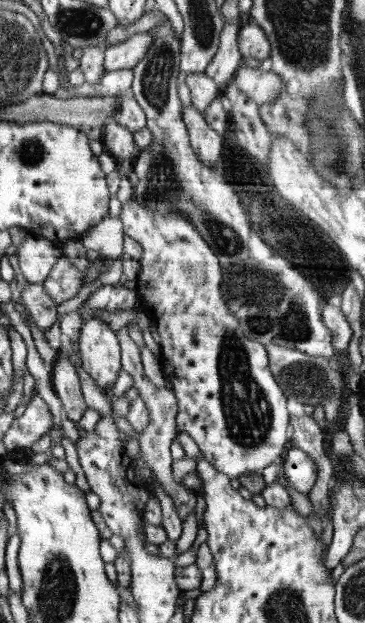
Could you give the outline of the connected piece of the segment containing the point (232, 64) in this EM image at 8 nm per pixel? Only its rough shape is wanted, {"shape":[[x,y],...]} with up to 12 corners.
{"shape":[[245,19],[225,22],[205,73],[220,91],[243,64],[238,33]]}

